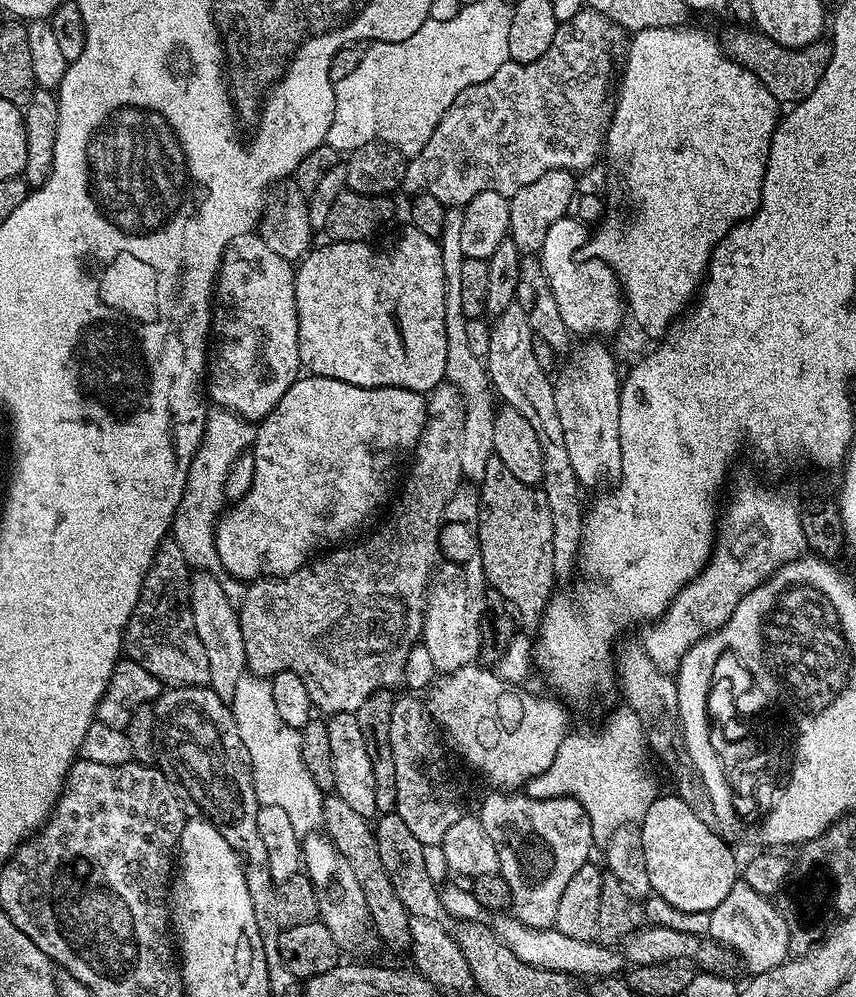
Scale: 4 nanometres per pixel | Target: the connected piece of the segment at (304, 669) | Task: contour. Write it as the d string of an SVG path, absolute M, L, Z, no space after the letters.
M447 382L439 384L438 387L433 388L431 392L427 393L426 399L428 401L428 417L424 423L424 429L422 434L416 440L416 447L411 453L412 456L412 469L408 472L408 477L404 480L404 489L400 492L400 501L397 502L396 508L400 513L385 526L381 532L376 532L373 534L369 540L364 540L361 544L356 544L353 548L344 548L348 546L336 546L331 550L325 551L323 554L317 555L315 558L308 561L307 564L303 564L296 572L291 572L288 576L270 576L267 578L261 578L259 580L251 581L243 589L242 599L238 604L238 611L240 613L240 625L242 626L242 642L246 642L246 662L248 663L248 672L254 676L263 676L265 678L271 678L277 676L279 672L293 672L298 674L298 678L302 678L302 682L306 682L306 690L310 690L310 698L312 699L313 709L319 710L320 708L324 711L324 714L331 714L334 712L356 712L358 706L362 706L362 702L366 702L366 698L370 698L373 694L381 690L392 690L395 689L395 684L398 685L403 681L404 678L404 667L406 666L406 658L410 654L412 645L421 643L422 633L424 630L424 602L426 599L426 593L428 591L428 586L430 581L434 576L434 569L437 567L438 561L441 559L440 555L440 528L444 525L444 511L446 510L446 502L450 502L450 498L453 494L462 486L462 477L460 471L462 470L462 462L458 458L458 450L462 450L462 422L464 421L464 402L460 398L460 390L455 388L453 384Z

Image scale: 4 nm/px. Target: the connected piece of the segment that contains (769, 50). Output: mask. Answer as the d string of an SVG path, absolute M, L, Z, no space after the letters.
M732 26L722 36L722 47L728 57L737 60L746 70L750 70L774 94L777 105L795 106L803 102L810 94L814 94L814 86L822 82L822 74L826 74L826 66L832 57L832 46L828 42L817 42L804 48L784 48L764 35L759 30L751 30L744 26Z

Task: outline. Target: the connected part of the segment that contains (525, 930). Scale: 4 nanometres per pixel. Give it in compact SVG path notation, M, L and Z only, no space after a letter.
M506 913L498 915L490 922L493 932L509 946L522 962L534 965L535 968L549 969L552 972L565 972L571 976L596 976L592 978L612 978L632 971L637 965L625 956L623 949L601 944L597 941L581 942L567 937L561 931L551 928L538 928L520 923L515 916Z

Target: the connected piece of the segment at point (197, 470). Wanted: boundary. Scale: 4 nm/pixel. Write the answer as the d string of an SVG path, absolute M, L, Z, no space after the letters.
M209 407L202 442L190 462L184 493L178 502L170 529L171 539L178 542L178 550L182 550L186 562L193 569L212 574L220 568L220 559L216 553L216 521L220 519L226 504L226 474L237 458L256 444L256 430L257 425L253 421L243 420L237 412Z

